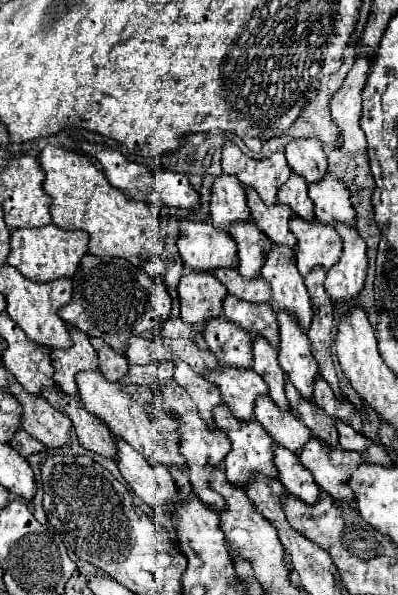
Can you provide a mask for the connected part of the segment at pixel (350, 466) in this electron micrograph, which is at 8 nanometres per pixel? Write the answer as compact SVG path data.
M309 439L299 459L313 473L315 483L323 489L323 493L331 495L337 505L355 503L355 495L349 487L349 477L363 463L359 453L329 449L319 439Z

